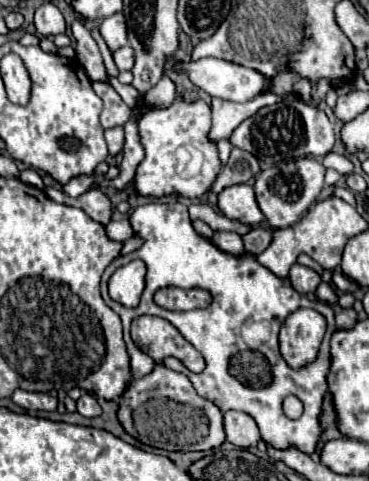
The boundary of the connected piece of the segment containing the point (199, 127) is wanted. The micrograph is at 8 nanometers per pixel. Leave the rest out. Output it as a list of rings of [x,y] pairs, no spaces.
[[[174,100],[170,108],[148,108],[138,120],[146,158],[136,170],[136,188],[142,196],[160,198],[178,194],[182,198],[200,198],[208,192],[220,172],[216,146],[206,138],[210,130],[210,106],[204,100]]]

